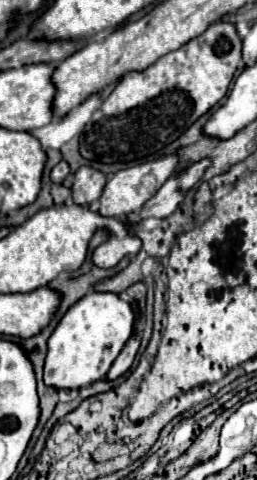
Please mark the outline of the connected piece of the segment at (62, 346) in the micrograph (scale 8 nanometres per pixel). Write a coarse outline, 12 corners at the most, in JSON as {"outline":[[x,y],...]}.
{"outline":[[88,293],[48,339],[44,383],[102,379],[136,313],[114,293]]}

